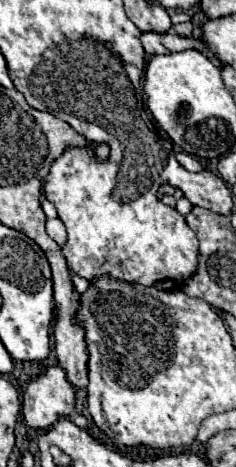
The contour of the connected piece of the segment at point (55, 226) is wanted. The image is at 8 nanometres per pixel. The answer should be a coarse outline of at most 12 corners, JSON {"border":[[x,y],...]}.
{"border":[[60,218],[46,222],[46,232],[56,244],[66,242],[66,228]]}

